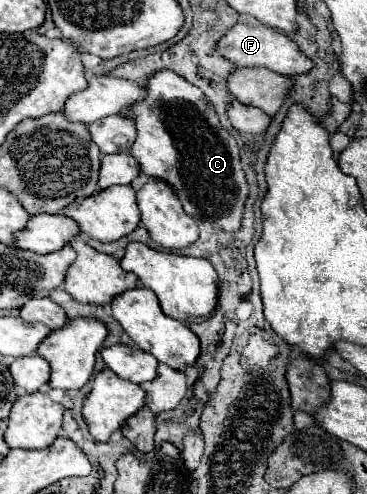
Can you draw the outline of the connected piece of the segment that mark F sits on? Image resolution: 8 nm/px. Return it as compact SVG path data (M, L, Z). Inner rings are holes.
M242 22L236 24L234 28L230 28L230 32L226 36L220 38L218 52L224 58L228 58L230 62L234 62L238 68L262 66L262 68L274 70L284 76L300 76L300 74L306 74L314 66L314 62L300 52L300 48L294 40L290 40L286 34L282 34L274 28L262 26L262 24L242 24Z

